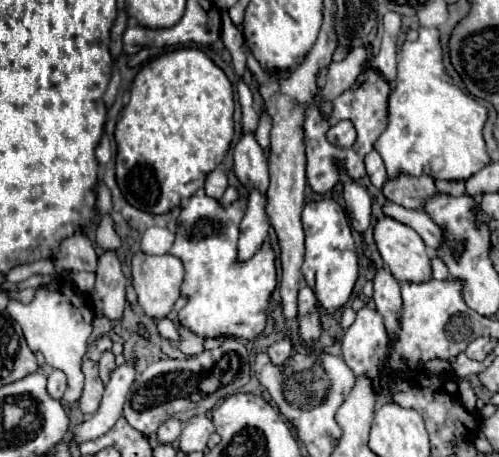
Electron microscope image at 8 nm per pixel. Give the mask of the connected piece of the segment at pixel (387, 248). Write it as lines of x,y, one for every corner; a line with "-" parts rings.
383,216
373,232
381,258
399,282
425,282
431,278
427,246
413,228

